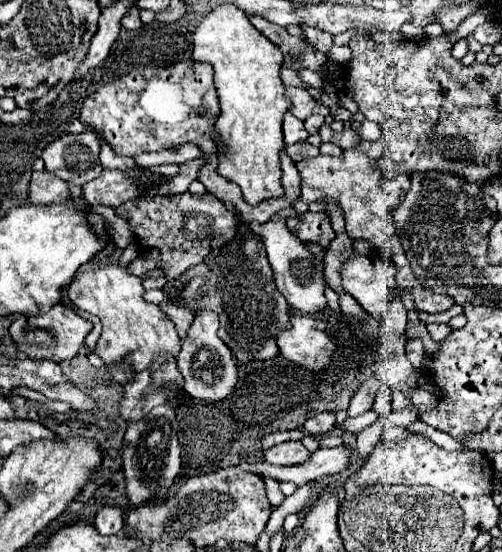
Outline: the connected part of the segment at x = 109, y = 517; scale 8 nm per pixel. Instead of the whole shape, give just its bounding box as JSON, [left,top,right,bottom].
[95,506,123,534]

